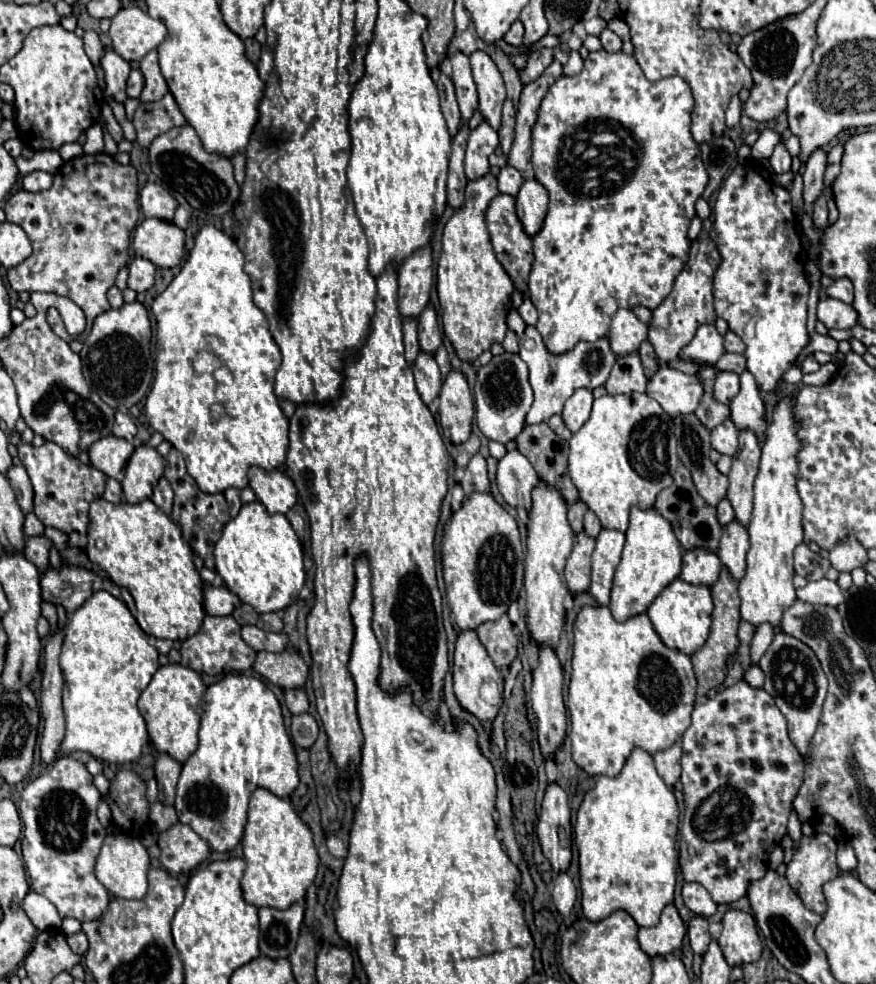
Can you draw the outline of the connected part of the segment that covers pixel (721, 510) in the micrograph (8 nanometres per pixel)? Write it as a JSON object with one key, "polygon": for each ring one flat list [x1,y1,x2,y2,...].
{"polygon":[[728,498,720,500,720,504,718,504,716,508,718,508,718,522,720,522,722,526,726,526,726,524,730,524,730,522,734,520,734,512,732,512,732,504,728,502]]}

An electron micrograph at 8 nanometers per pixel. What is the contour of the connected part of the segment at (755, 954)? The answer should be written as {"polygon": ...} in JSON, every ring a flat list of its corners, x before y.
{"polygon":[[728,910,722,918,722,934,718,938,720,950,730,966,744,966,760,960,762,942,756,932,756,922,750,914]]}

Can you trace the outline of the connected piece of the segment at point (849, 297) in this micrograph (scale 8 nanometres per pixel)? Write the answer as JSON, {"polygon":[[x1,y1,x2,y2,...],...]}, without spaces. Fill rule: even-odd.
{"polygon":[[848,278,836,280,832,286,826,288,826,292,828,292,830,298,842,300,842,302,846,302,846,304,852,304,852,300,854,300,854,294,852,294,852,282,850,282]]}

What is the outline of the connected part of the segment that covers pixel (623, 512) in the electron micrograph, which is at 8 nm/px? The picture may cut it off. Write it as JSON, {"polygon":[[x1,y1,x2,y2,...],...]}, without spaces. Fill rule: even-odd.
{"polygon":[[640,392,596,398,588,422,570,438,568,468,580,498,596,512,604,528,620,532,626,532,628,512,634,504,640,508,654,506,660,490,672,484,678,464,672,418,656,400]]}

